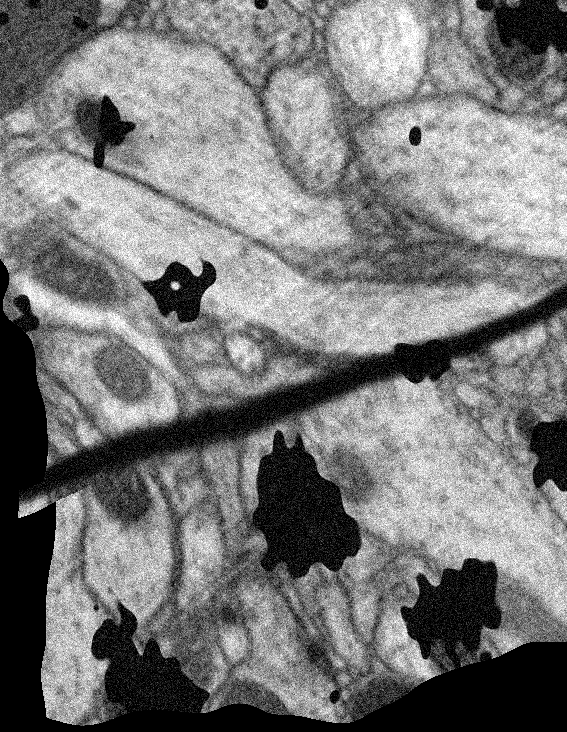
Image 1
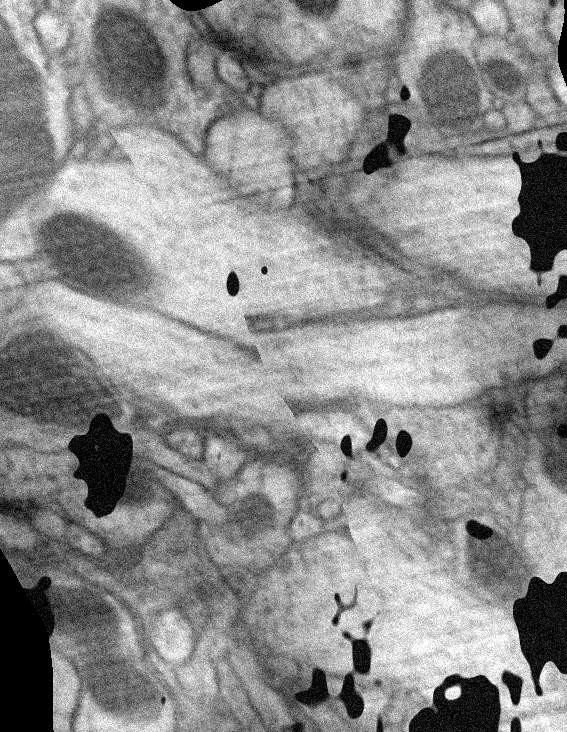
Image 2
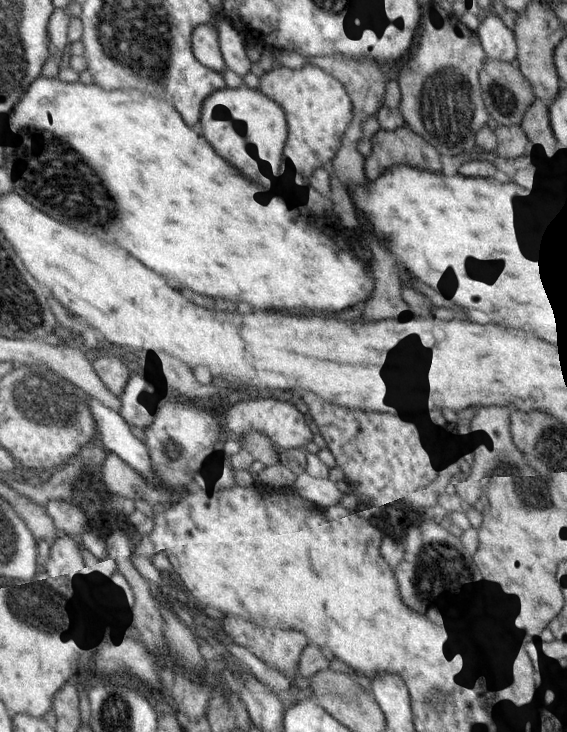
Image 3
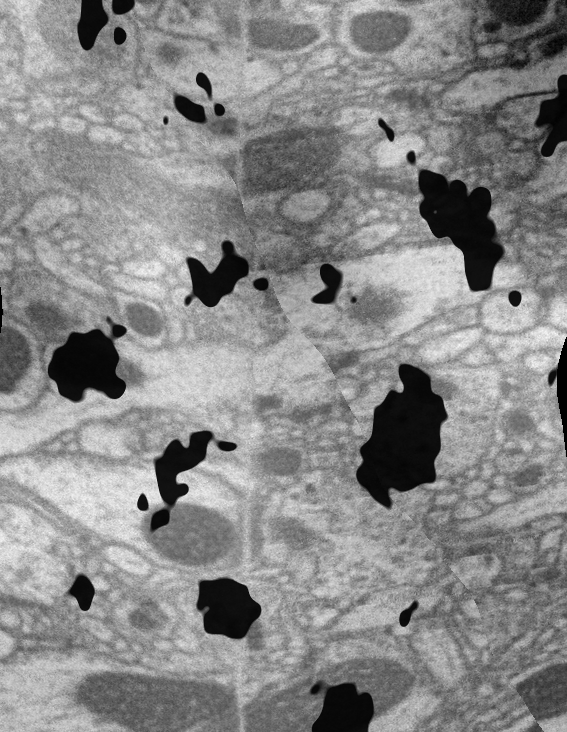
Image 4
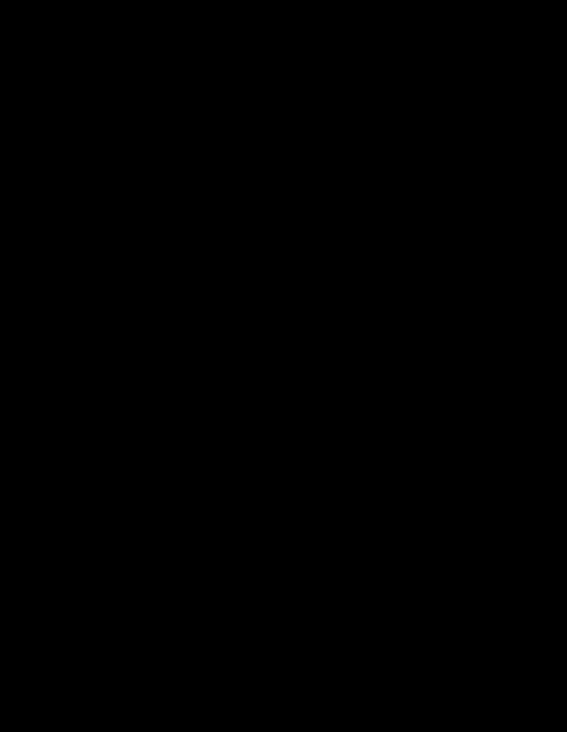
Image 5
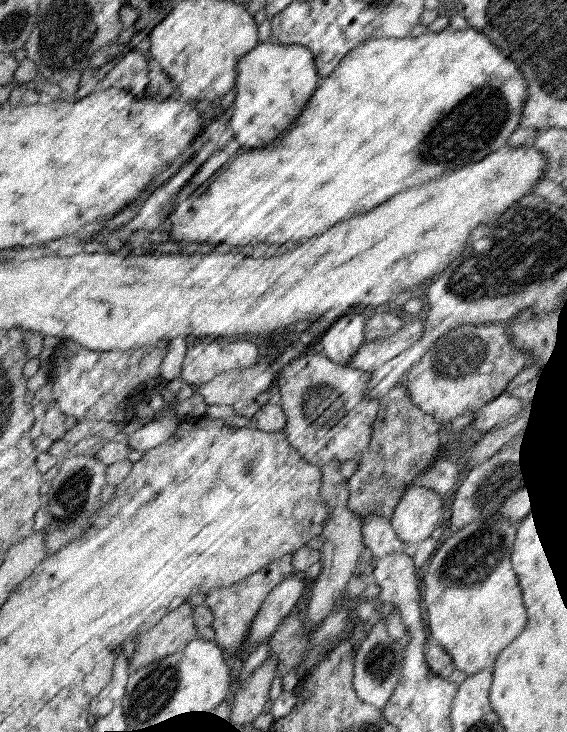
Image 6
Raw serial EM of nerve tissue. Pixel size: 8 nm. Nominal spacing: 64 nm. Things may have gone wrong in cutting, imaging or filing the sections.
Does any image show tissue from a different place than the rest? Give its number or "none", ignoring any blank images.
4

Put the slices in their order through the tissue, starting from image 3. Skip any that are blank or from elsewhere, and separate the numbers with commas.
3, 2, 6, 1

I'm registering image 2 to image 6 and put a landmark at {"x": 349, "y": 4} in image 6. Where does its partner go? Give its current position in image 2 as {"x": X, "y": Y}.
{"x": 164, "y": 86}

